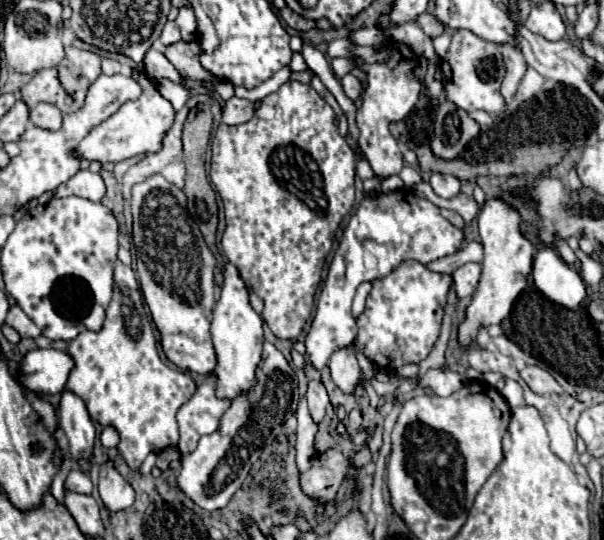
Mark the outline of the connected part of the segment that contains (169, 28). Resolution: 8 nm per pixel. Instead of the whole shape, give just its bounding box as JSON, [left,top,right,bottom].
[160,22,182,46]

